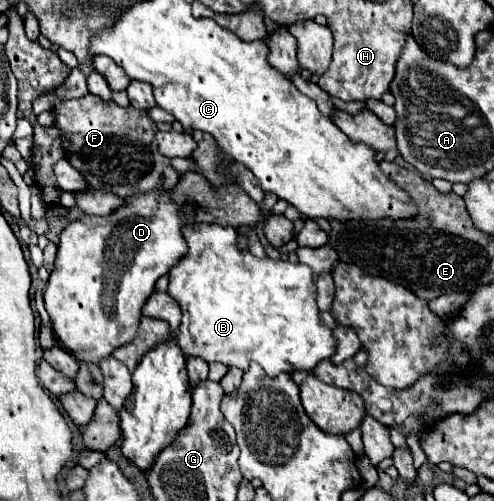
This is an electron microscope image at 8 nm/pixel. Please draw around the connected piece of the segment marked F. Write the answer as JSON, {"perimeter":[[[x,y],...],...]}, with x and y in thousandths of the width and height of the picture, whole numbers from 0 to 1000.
{"perimeter":[[[174,188],[170,196],[158,196],[158,200],[134,200],[117,208],[109,224],[113,224],[113,251],[121,255],[121,275],[138,307],[138,323],[174,355],[178,371],[227,379],[247,395],[267,387],[287,387],[291,379],[316,379],[316,375],[344,379],[356,371],[364,347],[348,335],[344,315],[320,303],[320,291],[312,279],[312,267],[320,255],[304,240],[300,224],[275,220],[267,212],[247,216],[235,204],[227,200],[211,204],[202,192],[190,192],[190,188]]]}

